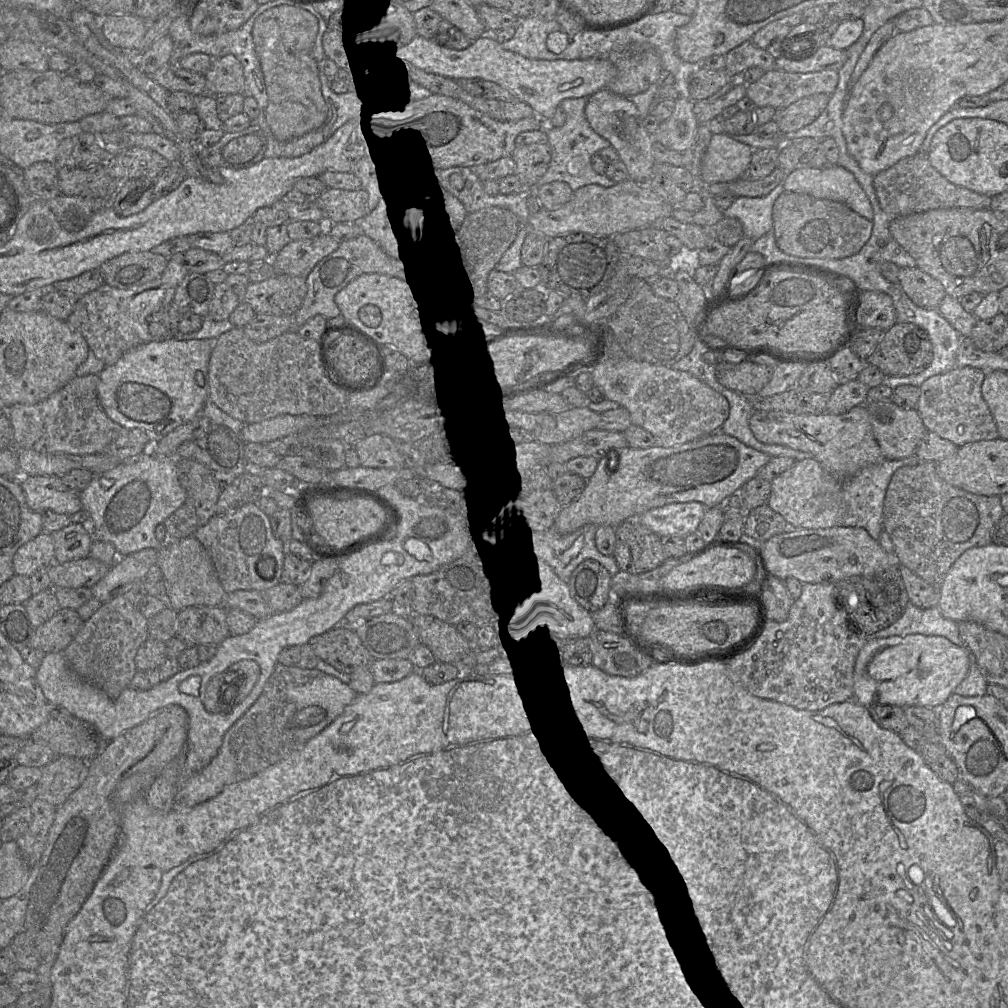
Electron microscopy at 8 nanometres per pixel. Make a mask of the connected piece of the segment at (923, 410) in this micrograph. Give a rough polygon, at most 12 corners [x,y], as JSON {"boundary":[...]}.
{"boundary":[[955,368],[919,387],[926,429],[956,446],[999,437],[983,371]]}

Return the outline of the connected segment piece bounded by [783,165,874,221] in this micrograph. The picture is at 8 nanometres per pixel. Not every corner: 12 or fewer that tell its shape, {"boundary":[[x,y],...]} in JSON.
{"boundary":[[799,167],[788,192],[841,202],[873,221],[869,198],[844,167]]}

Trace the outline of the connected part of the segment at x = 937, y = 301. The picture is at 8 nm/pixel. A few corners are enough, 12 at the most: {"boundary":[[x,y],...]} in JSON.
{"boundary":[[918,267],[899,270],[914,304],[937,309],[943,285]]}

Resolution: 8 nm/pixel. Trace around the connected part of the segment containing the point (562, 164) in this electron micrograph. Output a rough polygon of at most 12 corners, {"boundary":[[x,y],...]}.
{"boundary":[[567,98],[561,127],[546,125],[551,160],[537,187],[616,183],[591,157],[610,143],[589,125],[587,98]]}

